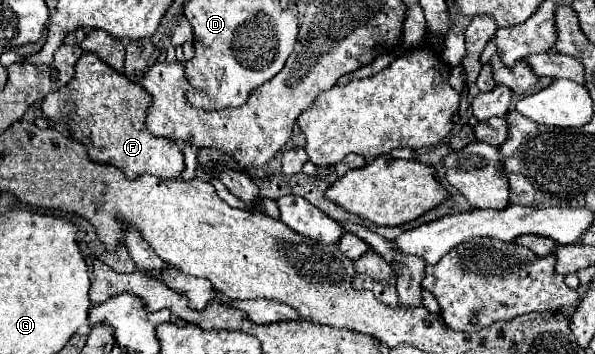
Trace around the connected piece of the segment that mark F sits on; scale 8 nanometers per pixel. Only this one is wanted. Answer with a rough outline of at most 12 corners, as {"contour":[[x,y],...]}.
{"contour":[[95,53],[43,101],[51,125],[129,179],[185,171],[145,127],[149,93]]}

